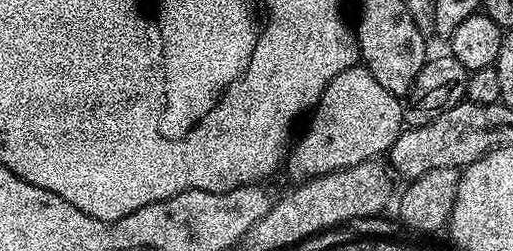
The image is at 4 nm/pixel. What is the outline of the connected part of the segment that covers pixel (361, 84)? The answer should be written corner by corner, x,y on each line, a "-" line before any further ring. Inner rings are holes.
354,66
331,78
309,118
305,133
296,137
287,156
287,168
289,164
297,182
384,157
403,130
405,110
399,97
379,86
364,66

